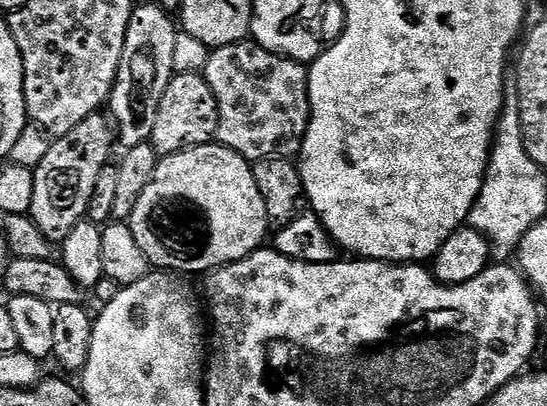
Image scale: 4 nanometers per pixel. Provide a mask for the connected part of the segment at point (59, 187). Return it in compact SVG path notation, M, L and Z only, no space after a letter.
M106 114L85 117L72 131L58 136L47 152L34 164L33 205L29 217L52 243L59 245L78 223L87 219L93 185L101 177L101 169L112 158L111 146L117 140L117 127Z

